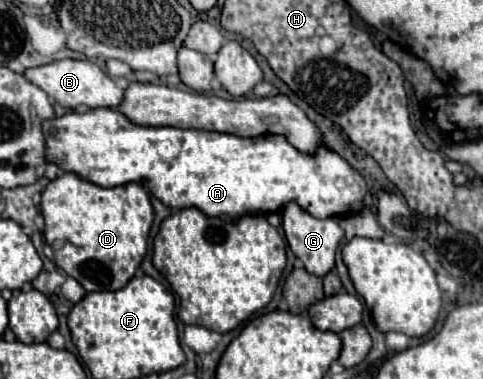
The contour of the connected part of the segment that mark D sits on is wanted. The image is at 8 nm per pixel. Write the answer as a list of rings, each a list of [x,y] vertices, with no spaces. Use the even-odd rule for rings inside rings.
[[[73,172],[49,182],[41,194],[45,218],[45,242],[55,252],[55,264],[75,278],[87,292],[119,290],[139,268],[153,224],[153,206],[145,188],[137,182],[101,188]]]

